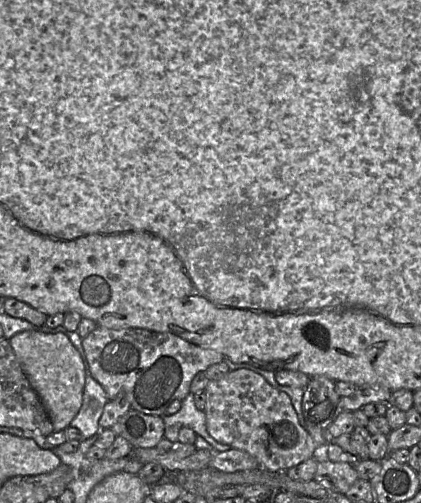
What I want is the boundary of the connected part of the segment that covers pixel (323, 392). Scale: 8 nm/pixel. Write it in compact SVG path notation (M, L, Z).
M324 376L310 378L302 400L306 429L327 430L335 419L340 396L336 392L334 381Z

